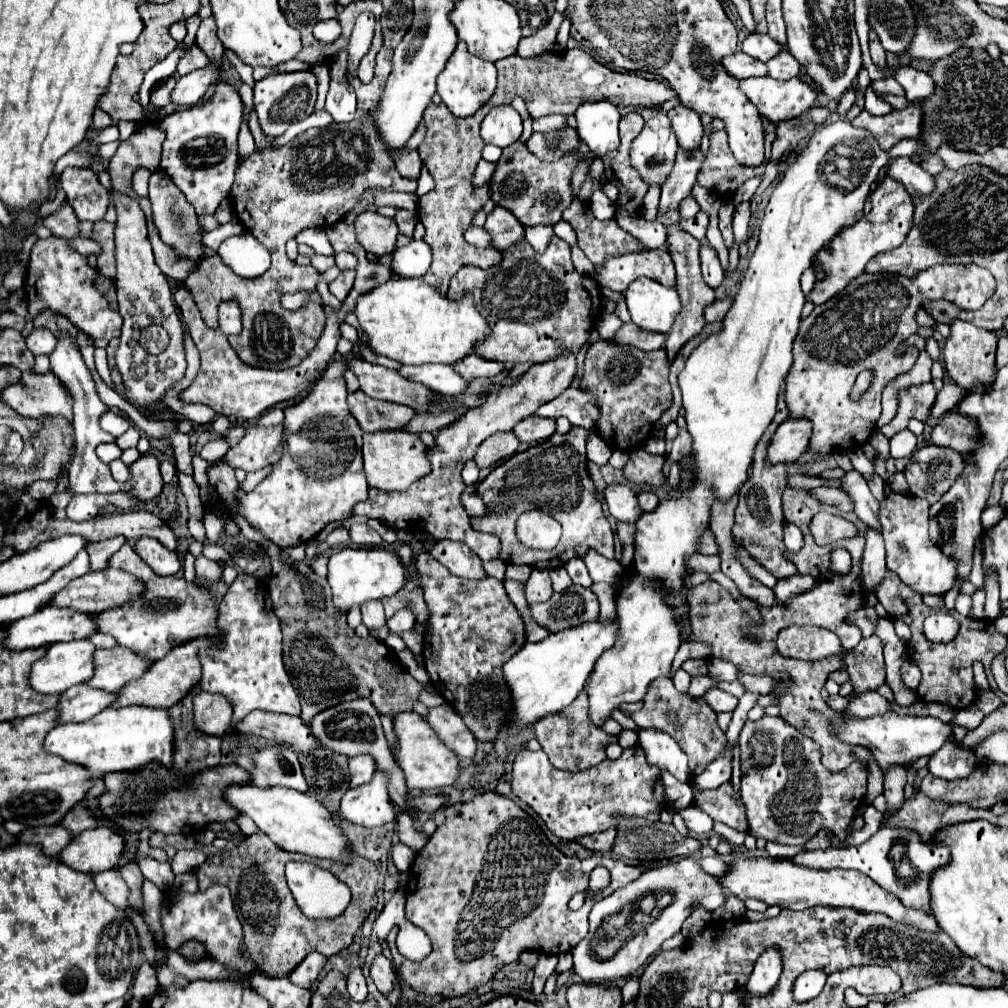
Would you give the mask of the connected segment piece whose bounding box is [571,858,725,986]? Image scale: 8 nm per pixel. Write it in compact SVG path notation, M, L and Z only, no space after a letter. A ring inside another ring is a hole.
M681 858L677 864L669 864L669 866L661 866L661 868L649 870L637 882L629 884L627 888L621 888L621 890L613 892L611 896L599 900L593 906L593 910L589 914L589 926L591 926L589 934L571 950L571 954L573 954L573 972L585 984L591 984L591 986L593 984L595 986L609 986L609 984L615 984L621 978L625 980L625 978L635 976L637 972L641 972L643 966L647 966L649 958L653 954L657 954L657 950L661 950L661 944L667 938L675 936L681 930L681 924L689 916L689 906L693 906L693 902L701 902L711 912L717 910L717 908L721 908L725 904L725 896L723 896L723 890L719 886L717 878L711 876L711 874L707 874L707 872L703 872L697 860L685 860L685 858ZM647 894L653 894L657 898L657 908L655 908L653 922L647 924L647 928L643 932L637 932L631 938L619 940L619 948L613 952L613 956L601 958L599 956L601 944L607 942L607 940L617 940L617 936L609 938L603 932L605 920L609 916L613 916L613 914L619 914L623 910L623 906L639 902Z

